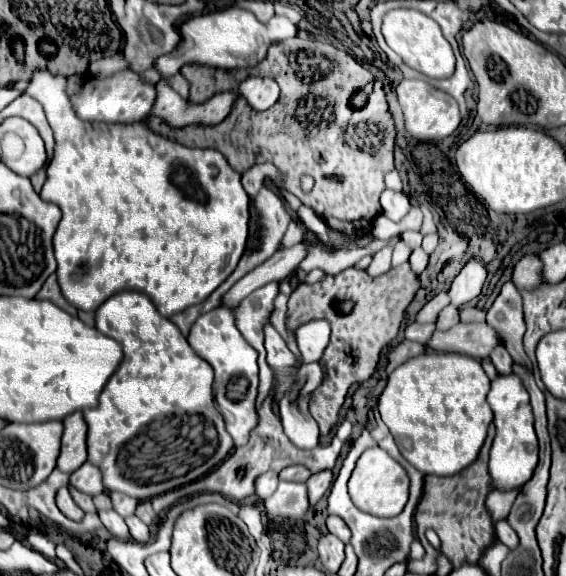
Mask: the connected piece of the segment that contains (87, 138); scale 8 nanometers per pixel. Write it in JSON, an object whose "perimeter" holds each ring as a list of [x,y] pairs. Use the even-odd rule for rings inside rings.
{"perimeter":[[[37,68],[29,80],[29,86],[25,90],[27,96],[33,96],[43,108],[45,114],[49,118],[49,124],[55,132],[55,156],[51,160],[51,164],[47,166],[47,182],[41,190],[41,198],[47,202],[53,202],[61,208],[63,218],[57,226],[53,244],[55,244],[55,258],[57,258],[57,280],[61,286],[63,296],[67,298],[67,302],[71,302],[75,308],[79,310],[97,310],[107,298],[111,298],[117,292],[123,290],[137,290],[143,292],[151,298],[151,302],[155,304],[155,308],[165,316],[171,318],[177,312],[183,312],[189,306],[201,304],[219,284],[223,284],[231,272],[235,270],[239,258],[245,252],[245,242],[249,236],[250,206],[251,199],[247,196],[247,192],[241,186],[241,174],[235,172],[225,156],[217,150],[199,150],[199,148],[185,148],[181,144],[175,144],[171,140],[165,140],[153,132],[147,130],[145,122],[139,124],[131,124],[127,128],[119,128],[119,124],[87,124],[83,120],[79,120],[69,106],[69,98],[67,98],[67,78],[65,76],[57,76],[51,74],[45,68]]]}

